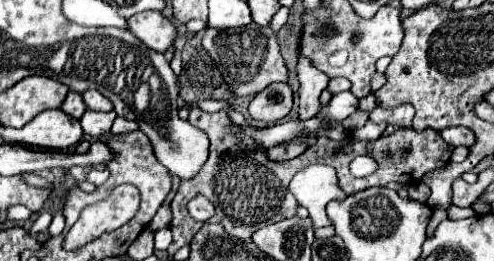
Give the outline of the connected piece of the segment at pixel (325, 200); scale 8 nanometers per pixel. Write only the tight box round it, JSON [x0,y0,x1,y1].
[289,164,347,228]

